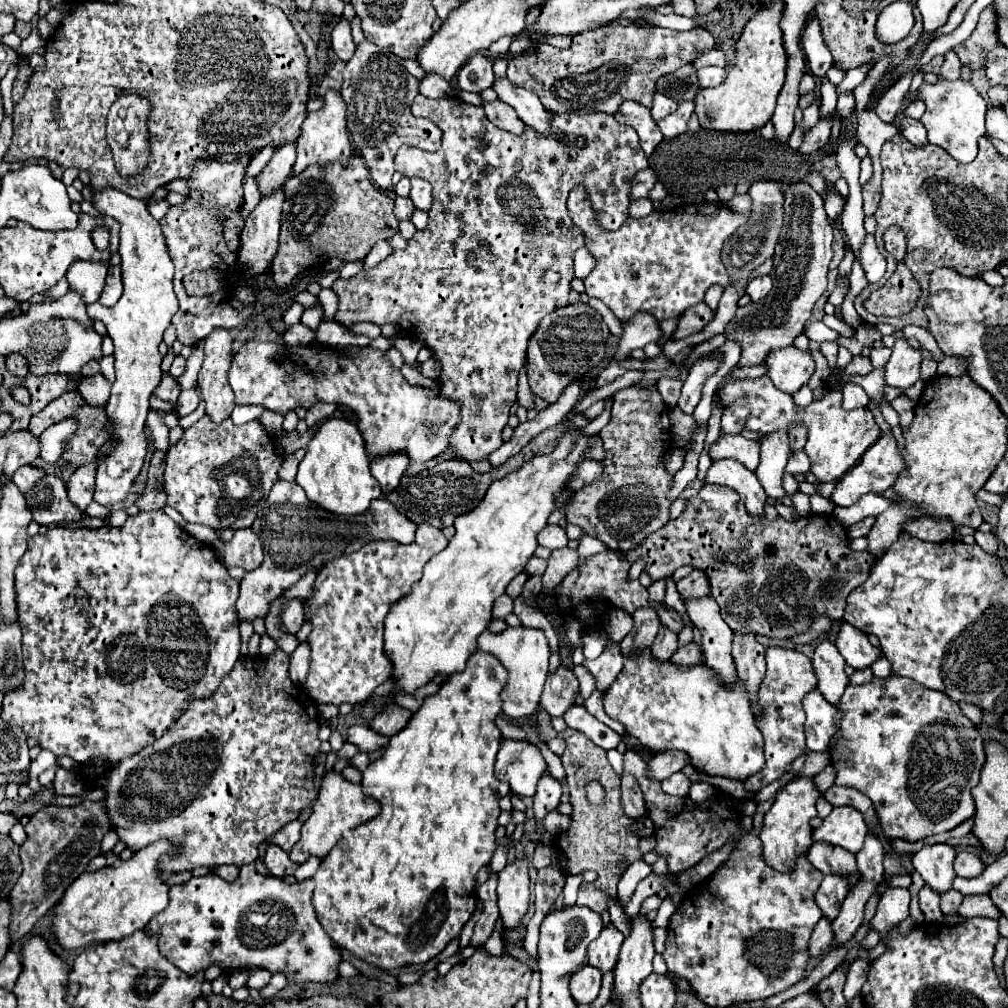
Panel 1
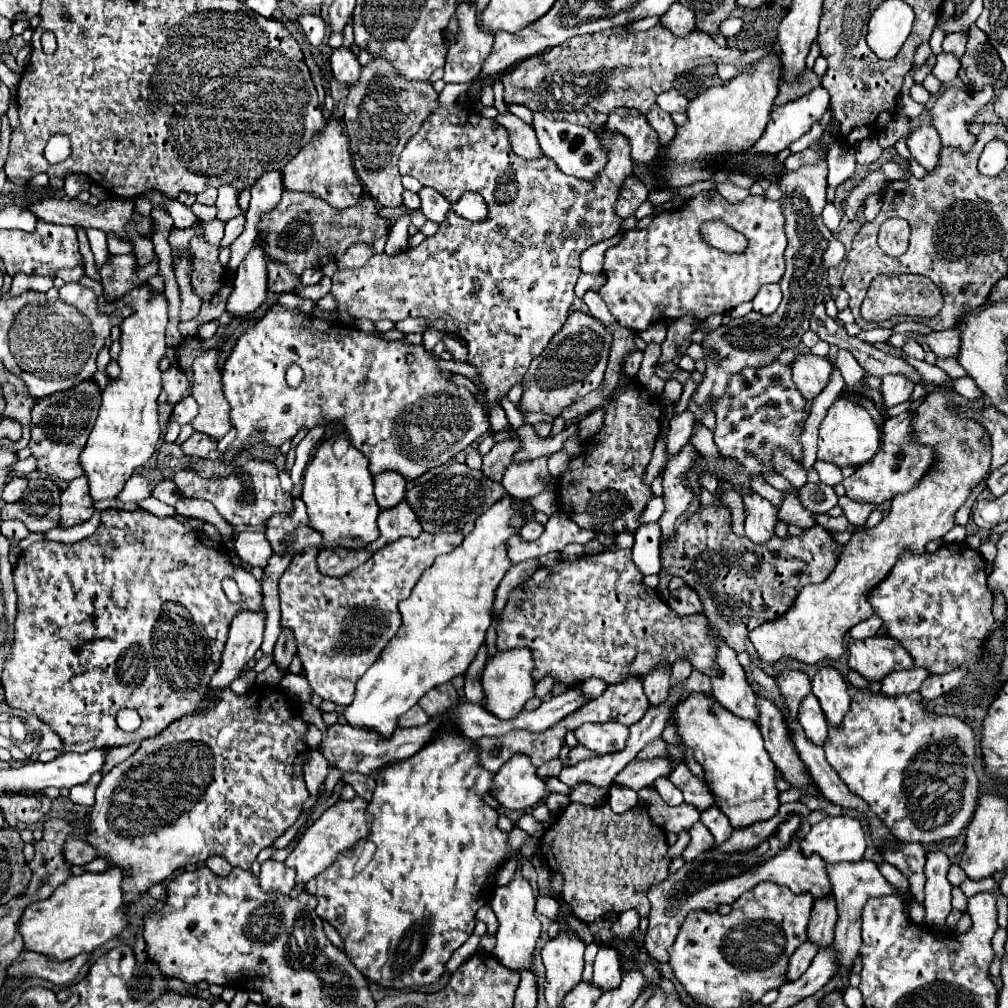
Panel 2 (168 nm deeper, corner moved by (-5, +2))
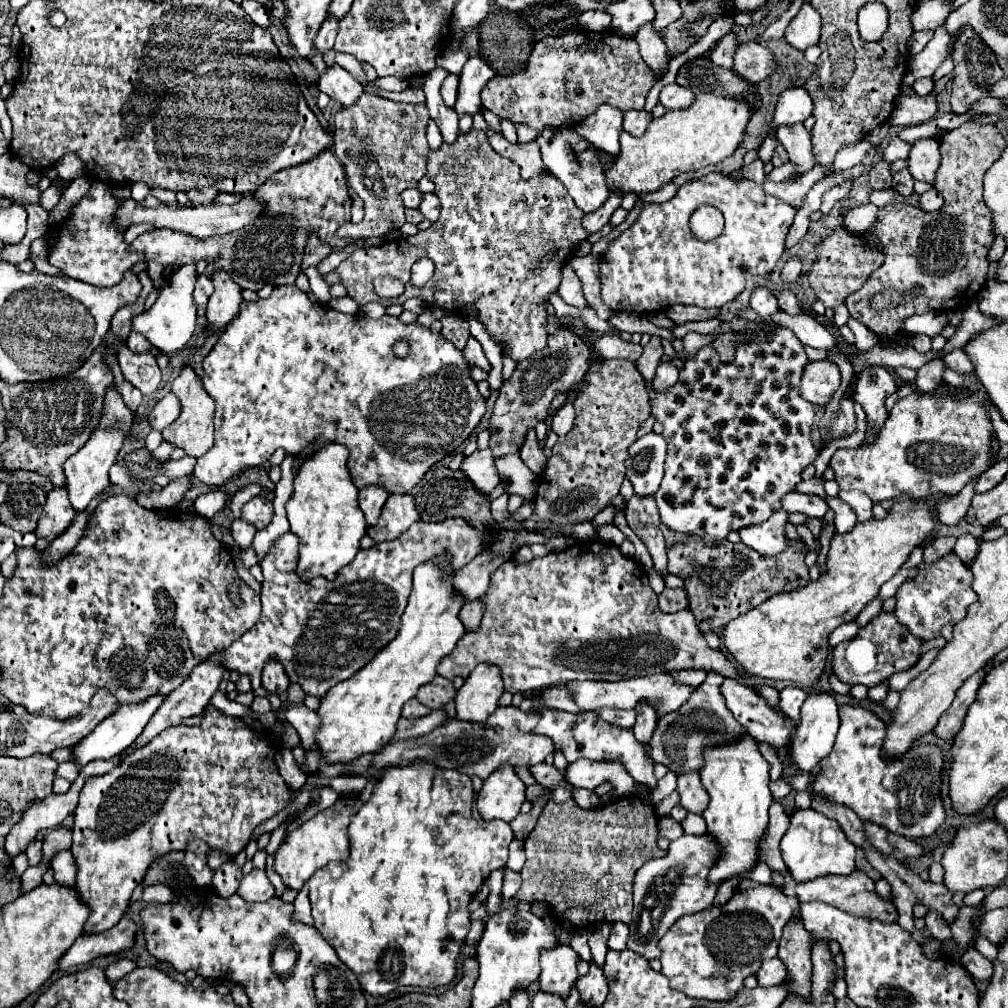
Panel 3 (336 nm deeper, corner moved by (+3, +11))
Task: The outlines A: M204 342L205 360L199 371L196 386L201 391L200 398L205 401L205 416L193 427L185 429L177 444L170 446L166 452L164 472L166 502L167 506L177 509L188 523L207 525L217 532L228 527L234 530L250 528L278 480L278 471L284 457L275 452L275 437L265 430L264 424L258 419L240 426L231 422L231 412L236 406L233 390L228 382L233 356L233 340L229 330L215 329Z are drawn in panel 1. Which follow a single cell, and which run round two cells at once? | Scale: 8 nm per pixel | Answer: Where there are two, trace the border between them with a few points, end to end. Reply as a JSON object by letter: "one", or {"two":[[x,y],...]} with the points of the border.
{"A":{"two":[[205,416],[208,416],[216,423],[219,423],[224,418],[229,418]]}}

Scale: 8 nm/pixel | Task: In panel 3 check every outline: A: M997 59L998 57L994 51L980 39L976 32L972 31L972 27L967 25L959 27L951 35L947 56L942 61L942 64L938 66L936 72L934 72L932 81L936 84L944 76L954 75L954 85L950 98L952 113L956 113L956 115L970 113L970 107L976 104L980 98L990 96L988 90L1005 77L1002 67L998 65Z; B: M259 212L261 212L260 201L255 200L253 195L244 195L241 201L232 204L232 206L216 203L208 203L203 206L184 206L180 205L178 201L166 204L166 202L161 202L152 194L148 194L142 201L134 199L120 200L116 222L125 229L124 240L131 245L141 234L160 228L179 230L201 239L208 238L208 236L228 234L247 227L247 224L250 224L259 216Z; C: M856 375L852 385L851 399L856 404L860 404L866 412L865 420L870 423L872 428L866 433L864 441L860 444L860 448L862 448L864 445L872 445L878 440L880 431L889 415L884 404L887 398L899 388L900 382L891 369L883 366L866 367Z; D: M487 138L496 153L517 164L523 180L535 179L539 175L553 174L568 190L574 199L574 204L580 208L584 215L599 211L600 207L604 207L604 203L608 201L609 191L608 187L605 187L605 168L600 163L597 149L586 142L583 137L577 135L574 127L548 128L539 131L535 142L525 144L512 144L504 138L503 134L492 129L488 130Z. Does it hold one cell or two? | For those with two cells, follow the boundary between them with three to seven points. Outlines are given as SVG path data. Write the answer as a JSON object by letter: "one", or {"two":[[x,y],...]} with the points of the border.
{"A":{"two":[[963,27],[954,40],[954,50],[952,52],[953,73]]},"B":{"two":[[157,228],[151,222],[142,221],[125,229]]},"C":"one","D":{"two":[[536,141],[535,143],[540,150],[543,164],[549,172]]}}

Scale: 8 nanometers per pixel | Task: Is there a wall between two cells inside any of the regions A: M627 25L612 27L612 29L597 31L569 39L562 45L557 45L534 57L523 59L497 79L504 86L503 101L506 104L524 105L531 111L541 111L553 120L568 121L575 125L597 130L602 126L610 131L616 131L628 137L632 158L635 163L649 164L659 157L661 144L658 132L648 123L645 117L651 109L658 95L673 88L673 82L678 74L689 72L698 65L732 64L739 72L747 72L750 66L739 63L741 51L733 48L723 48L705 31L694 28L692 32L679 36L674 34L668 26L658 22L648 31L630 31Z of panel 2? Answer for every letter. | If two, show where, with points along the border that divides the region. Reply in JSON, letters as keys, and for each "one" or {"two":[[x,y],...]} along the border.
{"A":{"two":[[644,115],[636,108],[620,106],[607,117],[605,125]]}}

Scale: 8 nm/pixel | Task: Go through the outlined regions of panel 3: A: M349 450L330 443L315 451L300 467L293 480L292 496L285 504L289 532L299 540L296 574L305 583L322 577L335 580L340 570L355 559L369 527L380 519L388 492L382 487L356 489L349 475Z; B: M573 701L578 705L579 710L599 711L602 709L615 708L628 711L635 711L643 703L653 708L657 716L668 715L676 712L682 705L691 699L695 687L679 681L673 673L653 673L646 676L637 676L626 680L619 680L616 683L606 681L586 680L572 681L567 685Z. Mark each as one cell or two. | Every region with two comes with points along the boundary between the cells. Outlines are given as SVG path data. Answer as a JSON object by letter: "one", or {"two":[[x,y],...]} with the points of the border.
{"A":{"two":[[359,491],[356,497],[357,504],[363,513],[368,527]]},"B":"one"}

